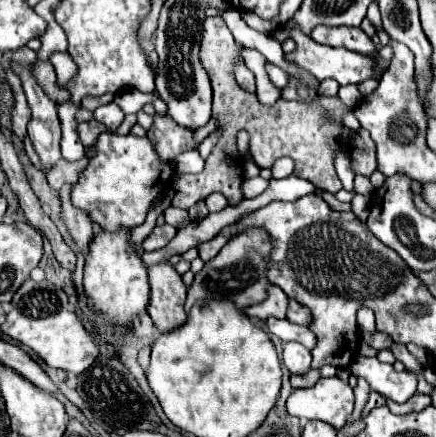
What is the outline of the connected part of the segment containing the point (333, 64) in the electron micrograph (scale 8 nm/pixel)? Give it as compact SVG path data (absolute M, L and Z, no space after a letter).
M288 20L284 24L284 28L288 30L290 38L296 42L296 50L286 54L286 62L292 62L294 66L298 66L300 70L306 70L310 72L318 82L326 80L326 78L334 78L340 86L346 86L346 84L360 84L368 78L374 76L374 64L376 64L376 55L386 44L390 42L390 38L384 29L377 30L376 34L380 39L380 44L377 46L376 52L372 56L362 56L362 54L356 54L356 52L350 52L346 48L332 48L332 46L324 46L324 44L318 44L314 42L310 36L304 36L302 30L296 26L294 20Z

